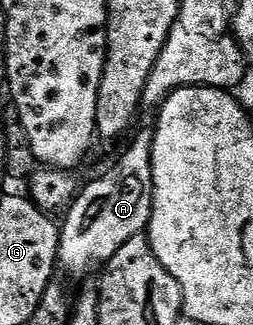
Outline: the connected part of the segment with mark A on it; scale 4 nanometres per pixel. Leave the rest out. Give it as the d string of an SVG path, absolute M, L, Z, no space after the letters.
M147 132L135 140L115 170L83 189L65 211L66 223L60 226L58 260L70 274L86 274L97 266L105 267L128 240L139 237L149 227L154 207L154 135Z

